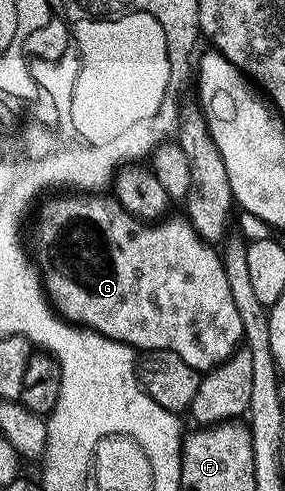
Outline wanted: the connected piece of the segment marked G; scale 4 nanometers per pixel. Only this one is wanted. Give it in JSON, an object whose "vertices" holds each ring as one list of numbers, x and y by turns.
{"vertices":[[62,193,59,195,62,195,59,199,50,199,43,205,42,212,38,215,38,228,34,231,34,247,38,250,39,264,37,263,37,266,40,268,40,282,49,296,49,302,59,315,72,324,88,327,106,338,126,343,127,346,142,353,147,351,176,353,184,357,184,361,188,361,188,365,192,365,200,373,212,370,217,363,222,363,231,353,239,350,243,342,242,323,239,314,236,313,235,302,232,301,222,256,211,244,205,243,195,233,185,218,143,222,131,216,115,198,106,193]]}

